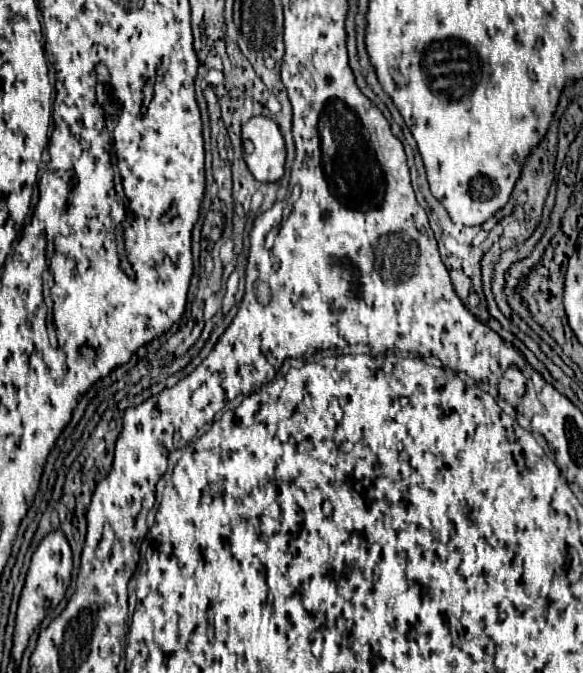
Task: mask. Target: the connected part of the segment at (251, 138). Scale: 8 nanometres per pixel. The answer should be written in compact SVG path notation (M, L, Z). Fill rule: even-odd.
M268 116L250 118L242 128L242 140L252 142L252 146L254 146L254 150L244 156L244 160L250 168L250 172L254 174L254 178L260 180L260 182L280 180L282 174L284 174L284 164L286 164L286 146L284 146L284 138L282 138L282 132L280 132L276 120L268 118Z

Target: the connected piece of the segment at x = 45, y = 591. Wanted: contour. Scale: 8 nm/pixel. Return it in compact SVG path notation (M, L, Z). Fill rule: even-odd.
M60 530L46 534L44 540L40 542L40 546L36 548L34 556L32 556L30 572L26 576L26 584L24 584L24 590L22 590L22 596L20 596L18 614L16 614L14 644L20 644L20 648L26 650L32 632L46 618L48 602L52 602L56 606L64 598L66 588L70 584L70 576L72 576L72 550L70 550L66 536ZM62 584L64 584L64 592L62 592Z

